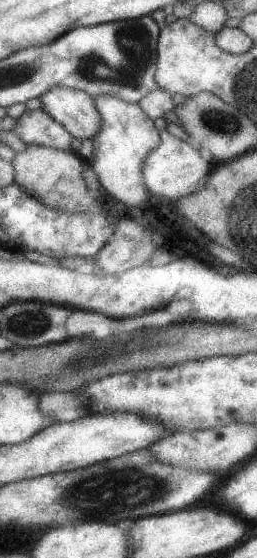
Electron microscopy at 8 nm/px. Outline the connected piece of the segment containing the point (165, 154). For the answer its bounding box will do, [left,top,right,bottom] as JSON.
[142,130,211,199]

